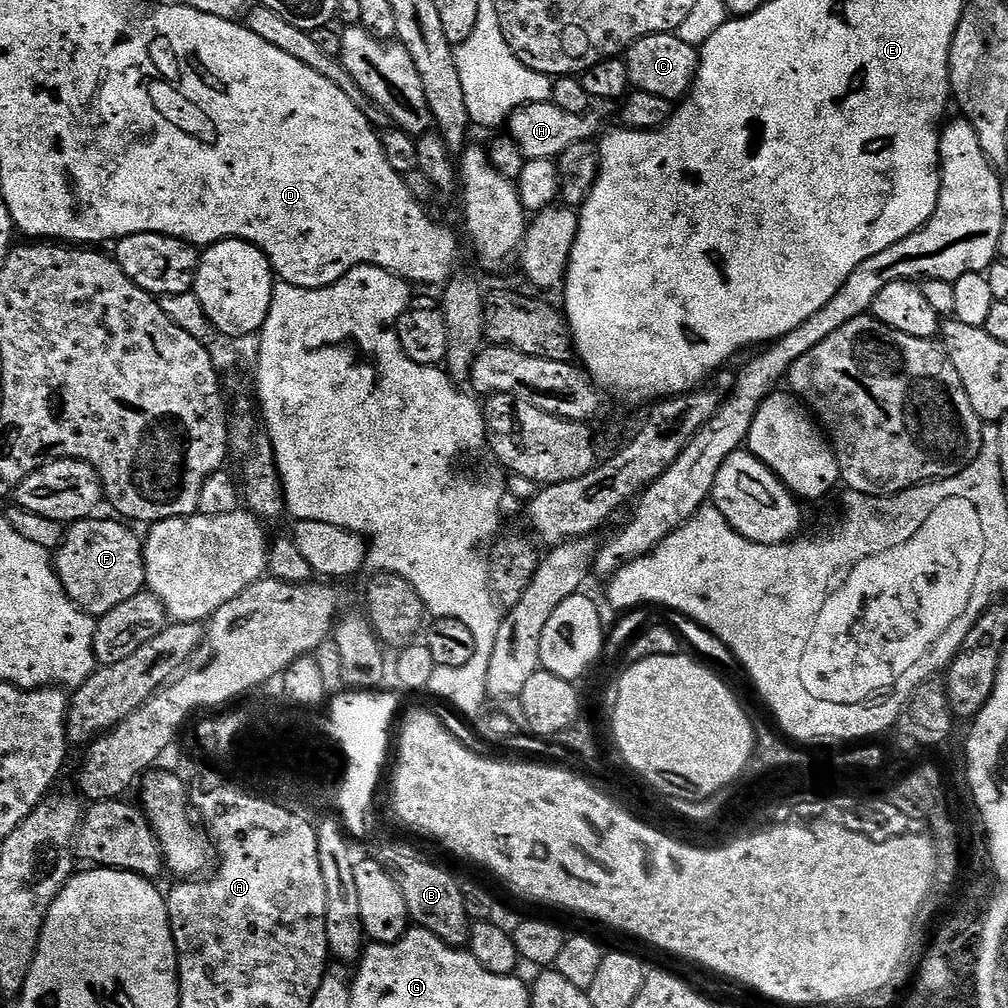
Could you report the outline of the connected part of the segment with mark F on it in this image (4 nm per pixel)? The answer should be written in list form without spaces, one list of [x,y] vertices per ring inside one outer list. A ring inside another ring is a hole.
[[[96,519],[75,521],[65,531],[60,547],[54,552],[54,575],[62,592],[64,588],[63,595],[88,618],[104,616],[114,610],[114,606],[122,606],[122,602],[134,598],[145,587],[141,537],[136,537],[128,529],[131,527],[119,519]]]

